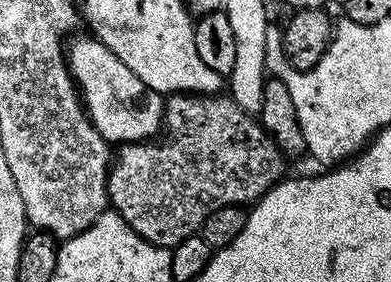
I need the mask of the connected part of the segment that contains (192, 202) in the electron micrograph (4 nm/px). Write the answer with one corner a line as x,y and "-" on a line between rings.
170,94
168,98
165,99
165,118
167,120
167,130
164,132
163,137
158,138
156,141
126,143
118,146
115,151
115,158
112,160
109,169
109,202
112,210
120,213
123,221
127,221
127,225
131,225
131,229
135,233
139,233
139,237
143,237
148,243
154,243
160,247
168,247
170,249
178,247
184,239
200,232
201,226
205,224
207,217
211,217
211,213
215,213
215,209
252,205
256,203
262,195
267,194
277,183
280,183
282,179
286,178
287,171
285,171
285,162
287,162
287,159
277,147
277,142
272,139
252,114
242,110
228,94

